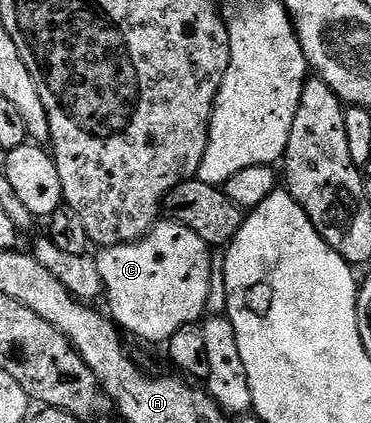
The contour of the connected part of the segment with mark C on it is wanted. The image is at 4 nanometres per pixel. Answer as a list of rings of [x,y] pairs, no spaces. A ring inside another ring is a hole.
[[[161,230],[152,232],[137,242],[102,247],[98,251],[99,254],[94,255],[94,260],[97,264],[97,272],[101,272],[105,302],[111,305],[109,314],[115,325],[126,331],[128,335],[136,334],[147,342],[166,344],[173,336],[173,332],[177,332],[177,328],[194,326],[200,321],[199,317],[204,317],[206,297],[209,296],[210,290],[213,250],[206,244],[171,246],[170,232]]]

